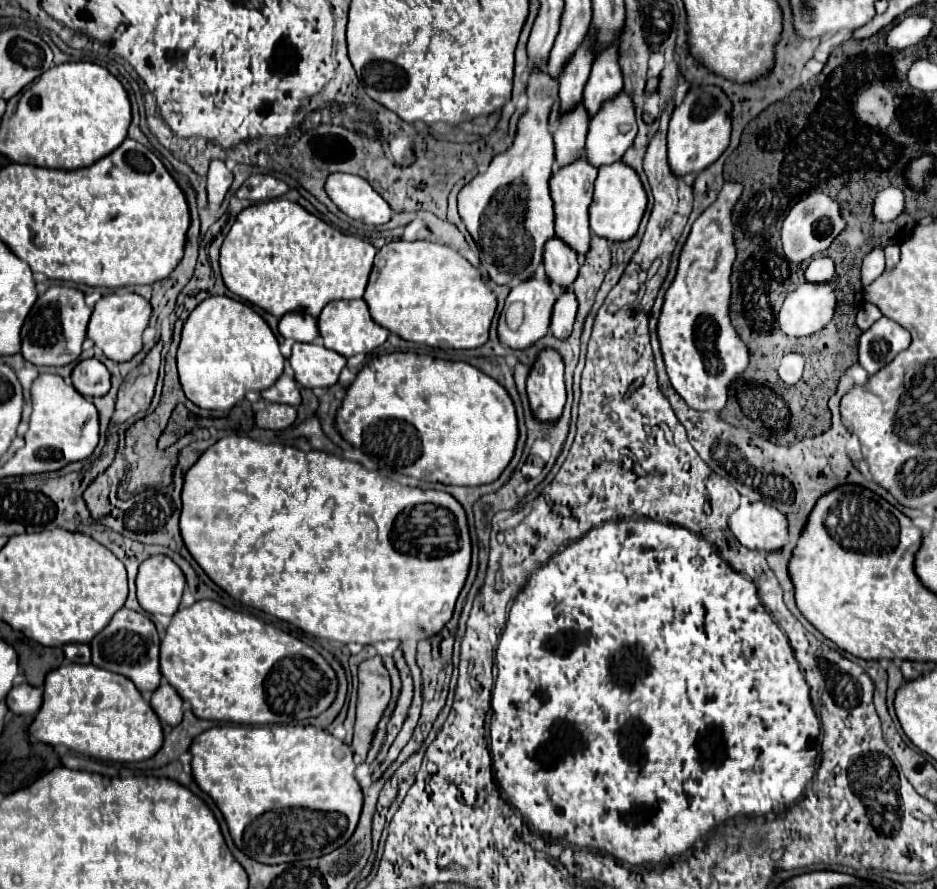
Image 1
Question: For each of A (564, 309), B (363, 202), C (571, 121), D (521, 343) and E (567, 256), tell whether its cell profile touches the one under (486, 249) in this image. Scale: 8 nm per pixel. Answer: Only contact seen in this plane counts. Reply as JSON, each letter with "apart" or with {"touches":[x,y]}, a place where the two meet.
{"A":"apart","B":"apart","C":{"touches":[554,150]},"D":{"touches":[523,281]},"E":{"touches":[544,248]}}

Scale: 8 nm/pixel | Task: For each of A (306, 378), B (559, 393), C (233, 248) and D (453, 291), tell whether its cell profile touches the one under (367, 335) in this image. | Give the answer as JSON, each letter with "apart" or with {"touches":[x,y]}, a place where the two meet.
{"A":{"touches":[332,350]},"B":"apart","C":{"touches":[336,300]},"D":{"touches":[373,318]}}

